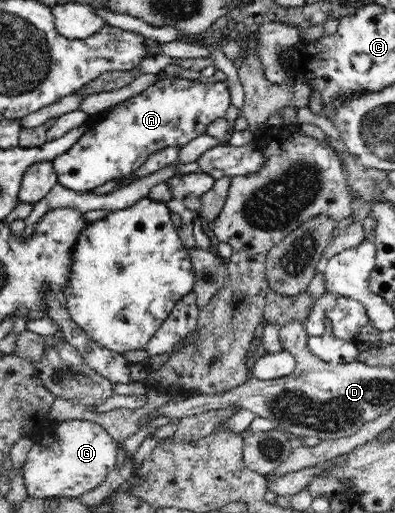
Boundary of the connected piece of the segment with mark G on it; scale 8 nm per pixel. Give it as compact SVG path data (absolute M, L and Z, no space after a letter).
M89 420L59 422L39 442L32 444L22 466L29 497L77 497L99 486L117 462L118 444L99 425Z

